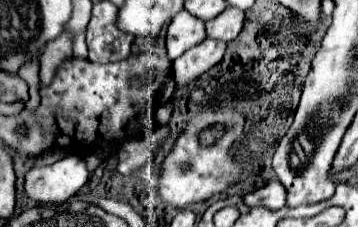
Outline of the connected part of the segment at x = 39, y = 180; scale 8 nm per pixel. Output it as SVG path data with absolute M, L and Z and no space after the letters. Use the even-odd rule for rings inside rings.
M66 156L48 166L34 166L26 172L24 192L38 204L60 204L76 196L88 182L86 162L80 156Z

